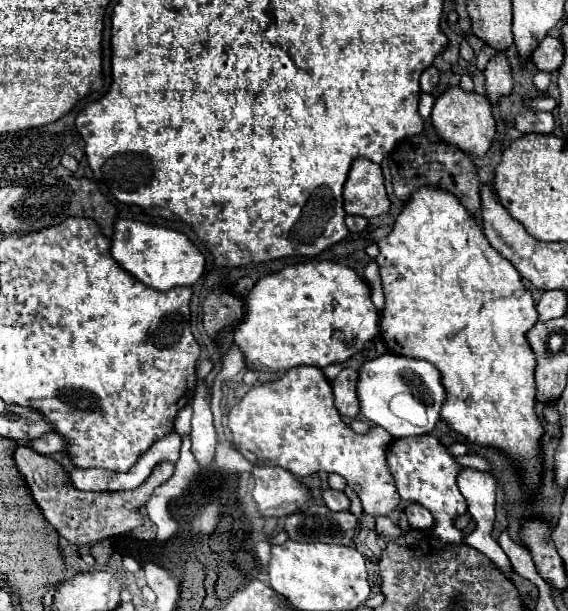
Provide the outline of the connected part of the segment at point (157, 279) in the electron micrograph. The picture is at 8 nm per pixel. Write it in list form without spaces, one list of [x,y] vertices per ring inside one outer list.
[[[118,219],[114,227],[116,231],[110,247],[112,257],[118,259],[128,273],[132,273],[138,281],[146,283],[148,287],[168,291],[178,285],[194,285],[202,277],[206,257],[182,231],[130,219]]]

